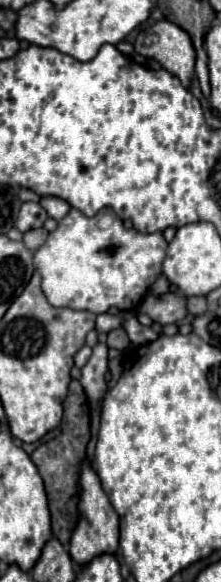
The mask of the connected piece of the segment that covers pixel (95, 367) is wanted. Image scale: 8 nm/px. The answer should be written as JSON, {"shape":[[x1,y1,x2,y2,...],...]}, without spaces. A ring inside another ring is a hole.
{"shape":[[98,343,92,351,92,357,82,367,80,383,90,399,90,403,98,403,106,393,106,361,108,361,108,347,104,343]]}

